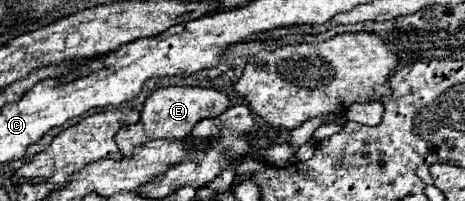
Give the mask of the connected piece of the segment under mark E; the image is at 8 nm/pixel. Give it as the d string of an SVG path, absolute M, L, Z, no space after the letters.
M163 87L153 91L141 109L141 119L133 125L121 127L115 135L117 147L121 149L123 157L129 159L133 149L145 145L155 139L183 139L193 131L193 127L205 117L219 117L229 107L229 99L225 93L217 89L203 89L203 87Z

